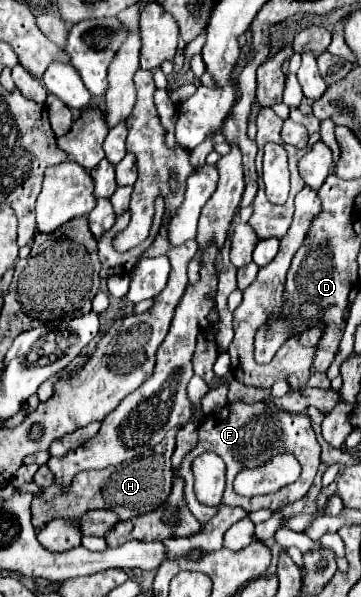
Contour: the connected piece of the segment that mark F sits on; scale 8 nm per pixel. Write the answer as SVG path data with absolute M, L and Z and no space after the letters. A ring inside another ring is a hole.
M232 402L226 408L222 408L218 414L206 416L202 420L202 424L200 424L198 430L200 430L198 446L184 458L184 462L178 468L178 474L186 480L186 492L184 492L184 496L186 496L186 502L188 502L190 510L192 510L192 514L196 516L196 520L200 524L206 524L216 514L216 508L202 506L196 500L196 494L194 494L194 488L192 488L194 486L194 476L192 476L192 468L190 466L192 466L192 462L194 462L194 458L198 454L216 452L226 462L228 478L226 478L226 490L224 490L224 504L228 504L228 506L240 506L240 508L244 508L248 512L254 512L254 510L260 510L260 508L268 508L270 512L276 512L282 506L300 500L308 492L308 488L312 486L314 476L318 472L320 444L316 442L316 436L314 436L314 430L310 426L308 414L288 414L288 412L282 412L278 408L270 408L266 402L258 402L258 404L252 404L252 406L246 406L242 402ZM284 450L290 450L296 456L296 460L300 462L300 466L302 466L300 478L294 484L284 486L282 490L278 490L274 494L266 494L262 498L238 498L238 494L232 490L234 476L242 468L246 468L246 466L258 466L260 462L266 462L270 456L280 454Z

